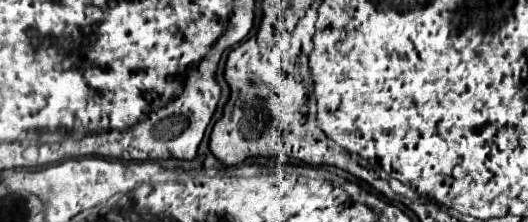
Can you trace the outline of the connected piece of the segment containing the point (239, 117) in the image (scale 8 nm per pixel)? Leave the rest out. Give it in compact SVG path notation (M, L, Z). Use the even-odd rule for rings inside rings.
M282 34L283 40L259 40L257 35L250 40L240 42L230 50L226 60L226 82L230 84L230 100L224 106L222 118L214 124L210 136L212 154L228 166L244 162L248 156L276 156L286 146L304 146L304 162L308 164L334 164L336 152L332 152L324 142L310 136L306 130L306 112L308 112L308 96L303 82L299 80L297 57L300 46L290 46L290 35ZM270 58L276 59L276 69L286 73L283 86L278 94L270 94L268 78L270 78ZM240 92L240 94L238 94ZM264 94L264 96L262 96Z

